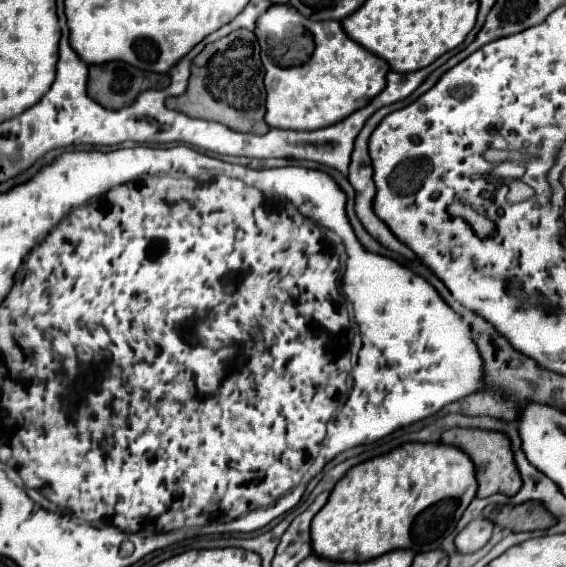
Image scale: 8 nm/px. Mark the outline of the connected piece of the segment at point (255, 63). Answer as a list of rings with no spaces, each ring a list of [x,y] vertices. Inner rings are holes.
[[[236,30],[226,38],[208,44],[192,62],[192,76],[186,94],[178,98],[168,98],[166,106],[184,112],[192,118],[220,122],[238,132],[252,132],[252,134],[266,134],[270,126],[264,122],[264,66],[260,62],[260,46],[254,32]],[[206,86],[206,88],[194,88]],[[204,90],[204,94],[200,94]]]

